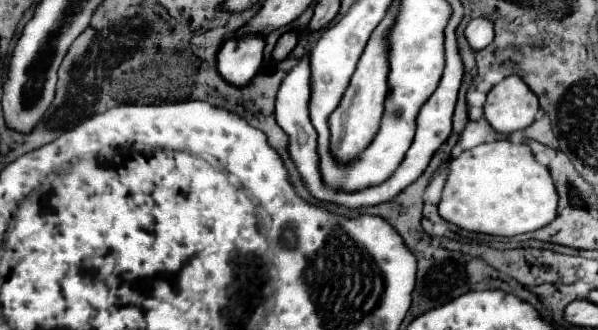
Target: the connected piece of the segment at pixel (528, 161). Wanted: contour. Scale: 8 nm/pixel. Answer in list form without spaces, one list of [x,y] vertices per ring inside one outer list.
[[[509,141],[483,143],[463,151],[449,165],[439,203],[439,215],[473,233],[513,237],[551,223],[557,215],[557,191],[547,167],[541,167],[531,149]]]

